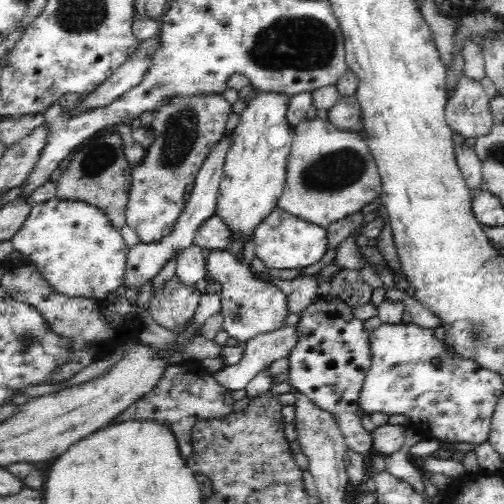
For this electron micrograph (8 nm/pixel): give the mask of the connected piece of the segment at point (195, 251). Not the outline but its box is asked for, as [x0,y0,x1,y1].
[175,244,207,286]

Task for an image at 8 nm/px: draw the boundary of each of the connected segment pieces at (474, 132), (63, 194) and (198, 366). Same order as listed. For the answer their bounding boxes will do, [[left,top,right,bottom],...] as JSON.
[[445,75,496,138],[55,134,132,229],[111,361,232,457]]

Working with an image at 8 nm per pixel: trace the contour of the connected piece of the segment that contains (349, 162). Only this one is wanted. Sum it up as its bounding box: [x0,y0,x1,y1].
[277,119,381,227]

